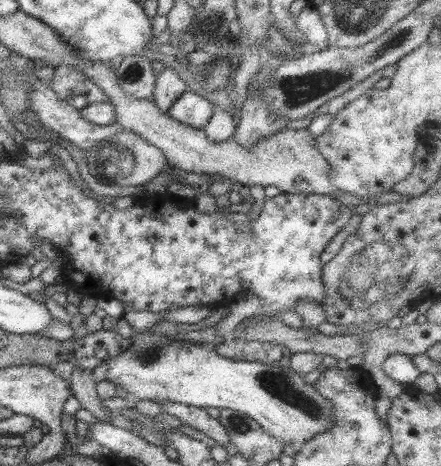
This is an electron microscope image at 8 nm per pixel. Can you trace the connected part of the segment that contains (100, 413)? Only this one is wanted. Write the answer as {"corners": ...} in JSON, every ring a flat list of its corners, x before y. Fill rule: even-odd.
{"corners":[[76,365,67,381,70,384,72,395,80,404,80,408,88,410,96,420,104,423,108,411,102,406,99,396,94,391,97,382,92,379,91,367]]}

